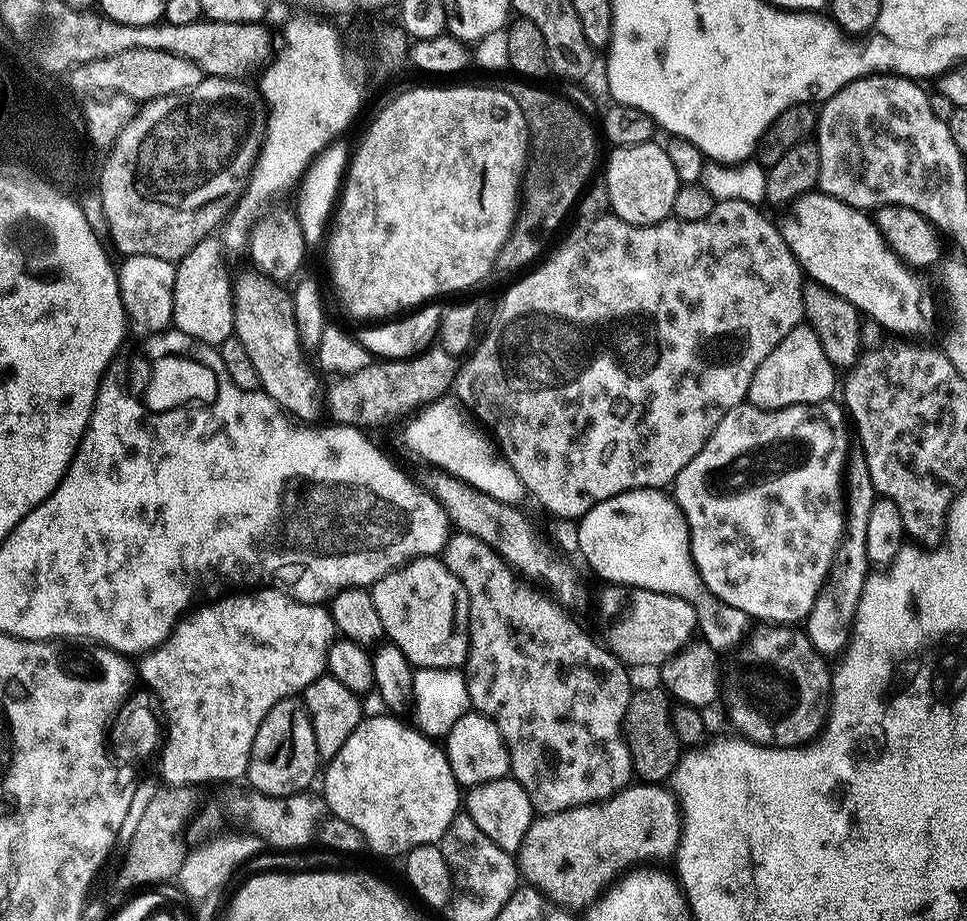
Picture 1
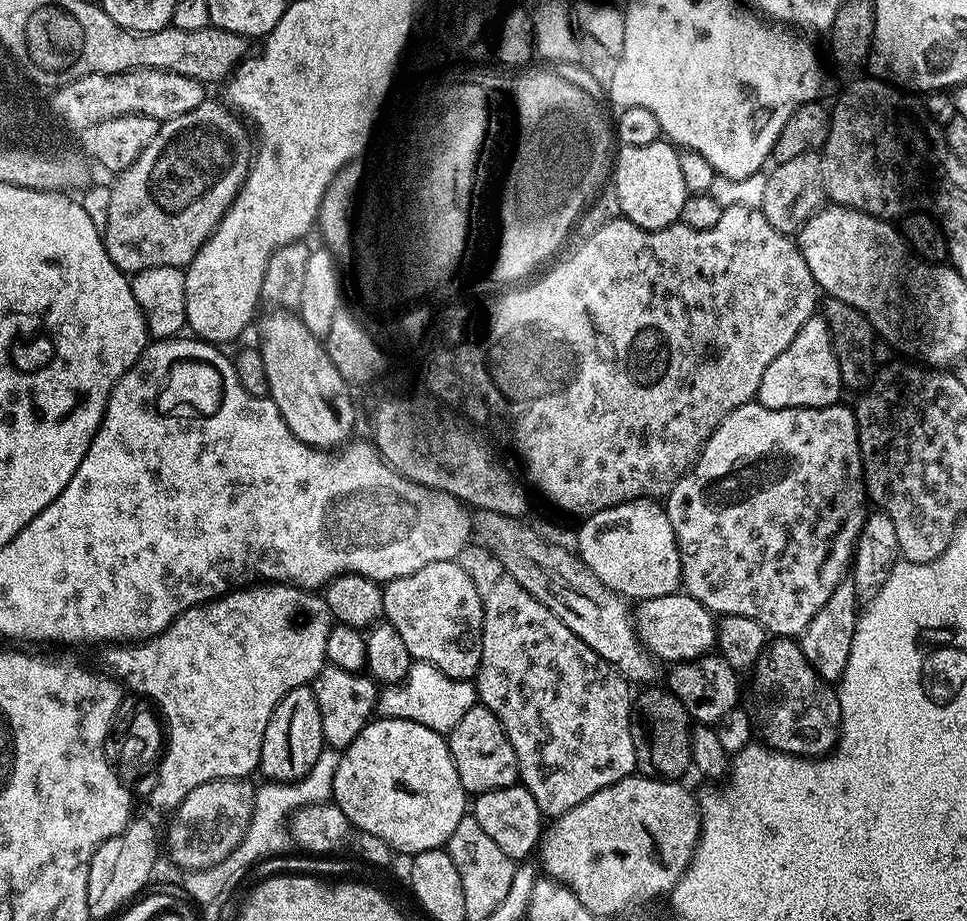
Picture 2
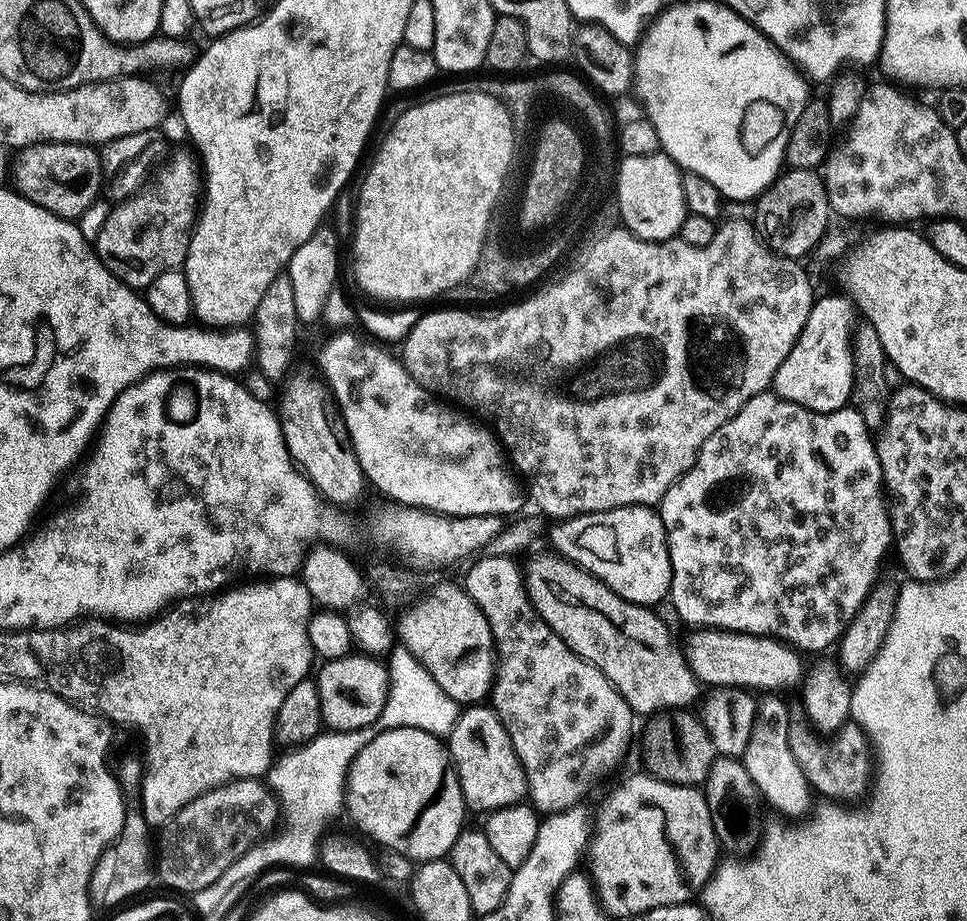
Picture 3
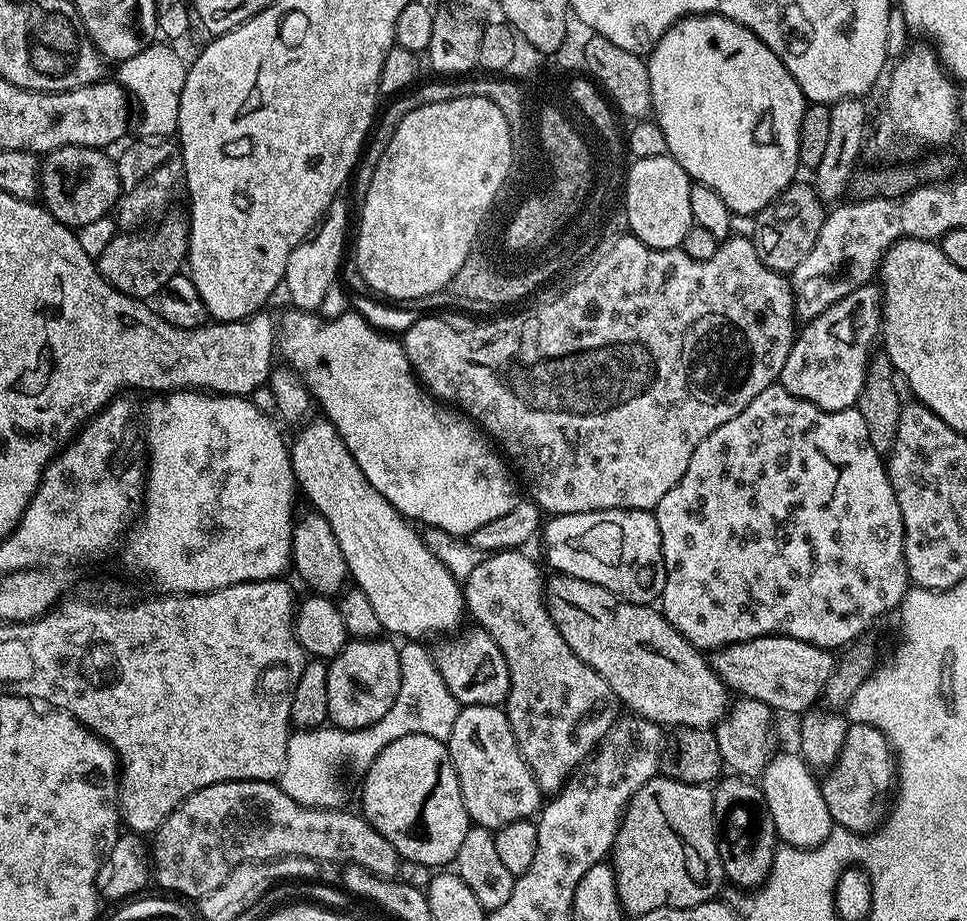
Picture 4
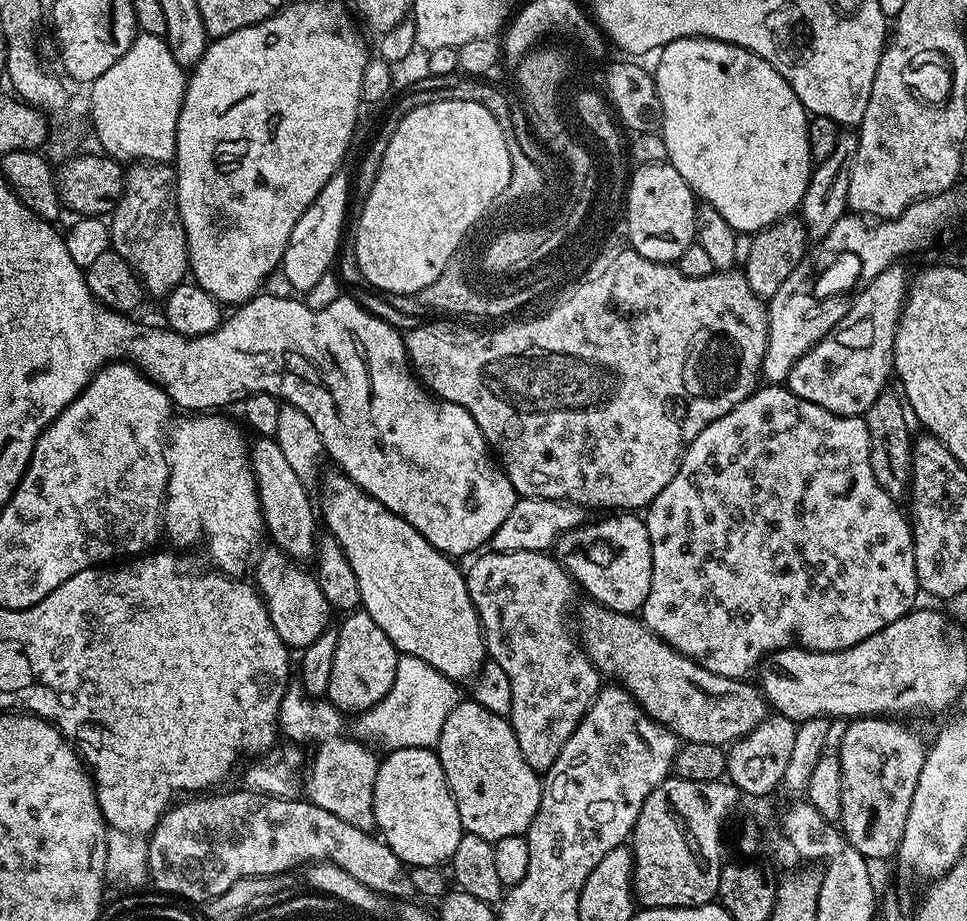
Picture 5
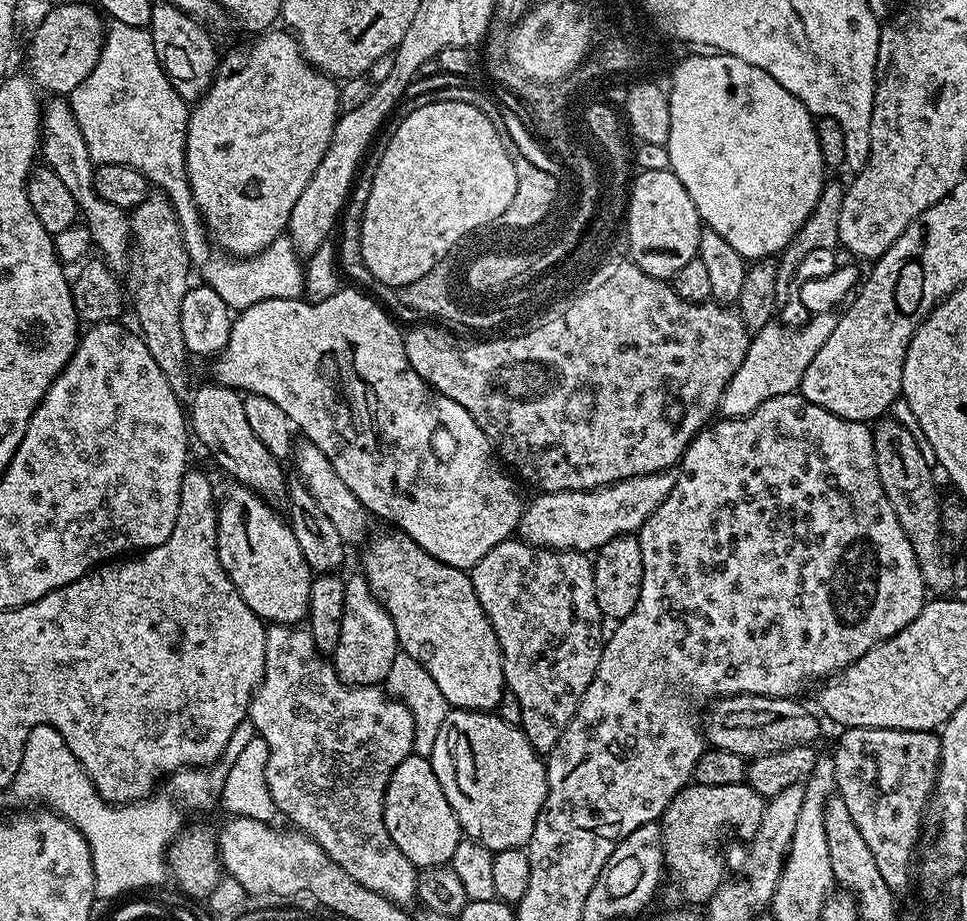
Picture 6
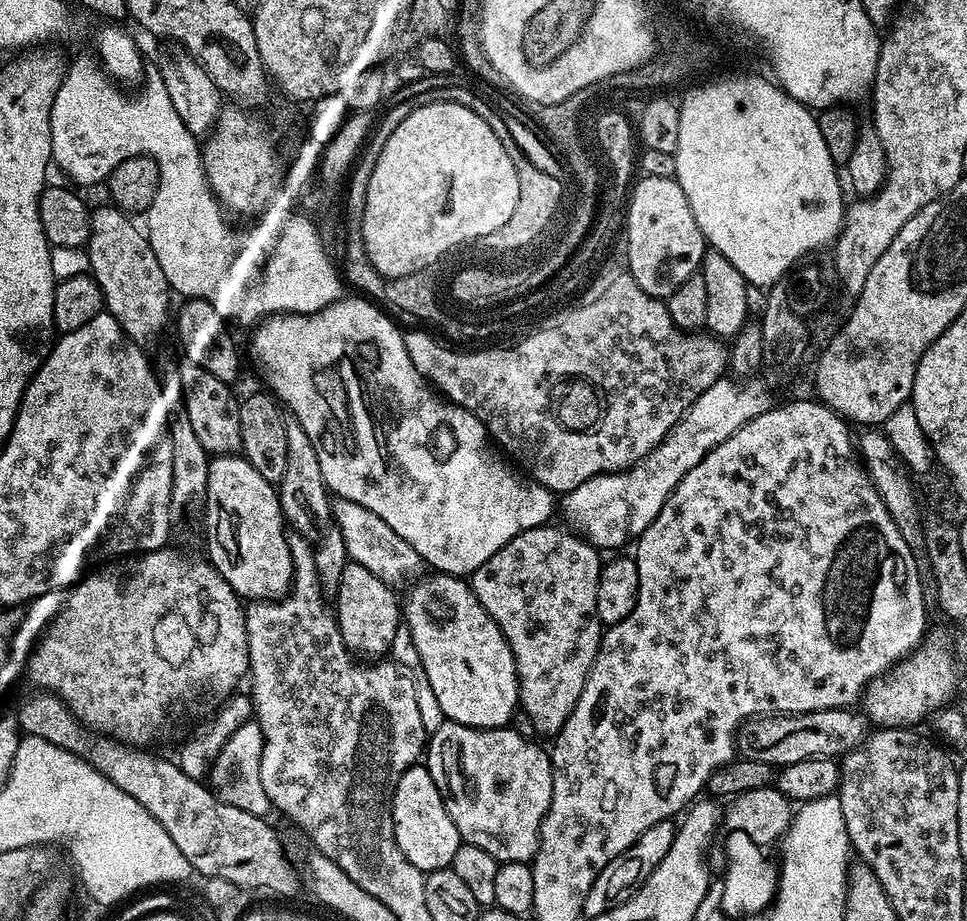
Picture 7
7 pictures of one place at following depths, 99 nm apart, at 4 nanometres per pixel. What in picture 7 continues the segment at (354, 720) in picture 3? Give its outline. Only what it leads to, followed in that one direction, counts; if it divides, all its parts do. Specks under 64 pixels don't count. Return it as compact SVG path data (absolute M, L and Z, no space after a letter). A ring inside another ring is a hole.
M348 563L346 570L342 570L342 578L338 578L338 590L334 594L334 611L336 621L340 627L342 638L346 642L349 652L360 658L384 658L391 653L394 634L402 626L402 604L394 593L393 585L382 582L382 578L370 574L366 566Z

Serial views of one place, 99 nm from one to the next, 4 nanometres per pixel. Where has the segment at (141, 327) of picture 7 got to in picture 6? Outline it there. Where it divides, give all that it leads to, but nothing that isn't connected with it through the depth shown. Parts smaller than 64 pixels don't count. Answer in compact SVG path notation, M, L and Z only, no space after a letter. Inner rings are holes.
M60 96L51 97L43 105L40 113L40 151L43 163L56 174L71 197L77 203L82 224L88 227L87 239L94 245L105 264L113 270L127 269L130 263L130 245L132 244L132 221L129 213L111 202L106 202L96 193L96 168L86 150L86 138L78 126L78 118L73 114L69 101Z

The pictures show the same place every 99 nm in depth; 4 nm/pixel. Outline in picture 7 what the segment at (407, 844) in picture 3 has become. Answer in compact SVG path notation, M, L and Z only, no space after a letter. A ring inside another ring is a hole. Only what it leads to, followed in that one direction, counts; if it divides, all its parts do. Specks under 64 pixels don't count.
M420 762L411 764L406 774L398 778L398 786L392 795L392 825L398 850L402 850L408 861L425 874L449 867L462 843L458 826L454 826L442 802L442 794L438 786L434 786L434 778L430 778L430 770Z

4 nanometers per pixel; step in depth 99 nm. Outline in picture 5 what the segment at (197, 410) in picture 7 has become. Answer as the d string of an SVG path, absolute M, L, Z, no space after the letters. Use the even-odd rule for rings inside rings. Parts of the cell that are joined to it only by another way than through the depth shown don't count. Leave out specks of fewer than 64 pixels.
M262 436L253 439L250 444L250 459L252 461L252 473L256 475L256 489L260 499L260 509L264 515L264 526L270 540L272 536L271 543L279 548L280 551L286 553L294 562L311 561L316 555L318 512L317 509L316 512L312 509L312 504L308 501L308 496L310 496L309 489L302 486L302 478L298 478L298 474L294 474L294 469L286 463L286 457L282 455L282 450L275 438Z

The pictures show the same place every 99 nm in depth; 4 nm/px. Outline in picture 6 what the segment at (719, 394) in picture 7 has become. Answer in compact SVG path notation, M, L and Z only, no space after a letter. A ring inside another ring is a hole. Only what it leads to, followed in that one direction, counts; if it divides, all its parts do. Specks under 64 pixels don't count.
M844 301L835 310L813 314L802 328L788 328L778 320L767 323L751 337L746 358L720 395L719 411L728 418L749 416L751 412L758 410L758 406L762 406L762 402L770 402L770 398L796 392L806 367L810 366L818 350L826 344L826 339L830 338L849 306L850 302ZM669 470L629 480L619 480L606 488L591 488L588 492L540 492L527 501L518 529L519 539L539 548L554 548L562 552L595 553L614 538L639 533L640 528L658 510L658 506L674 490L677 473Z

